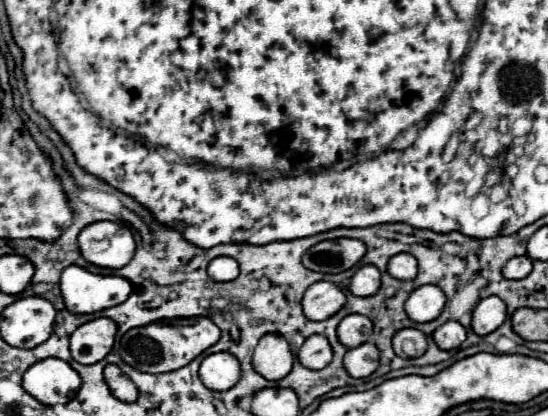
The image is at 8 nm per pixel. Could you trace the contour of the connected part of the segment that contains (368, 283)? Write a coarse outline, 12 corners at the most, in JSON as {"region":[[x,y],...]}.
{"region":[[361,266],[349,290],[355,296],[373,296],[381,286],[375,266]]}

